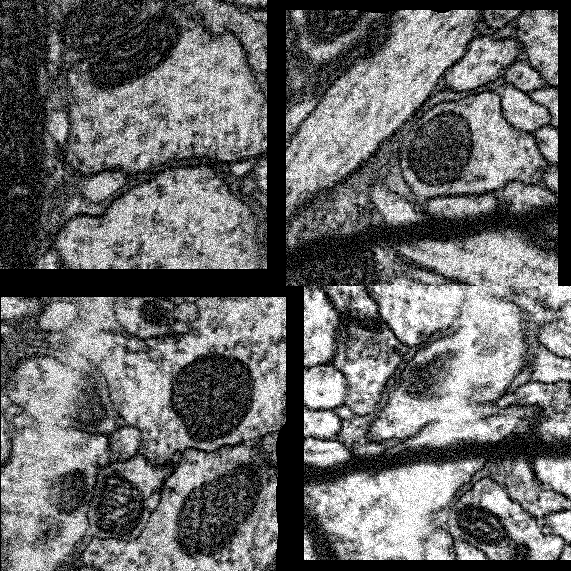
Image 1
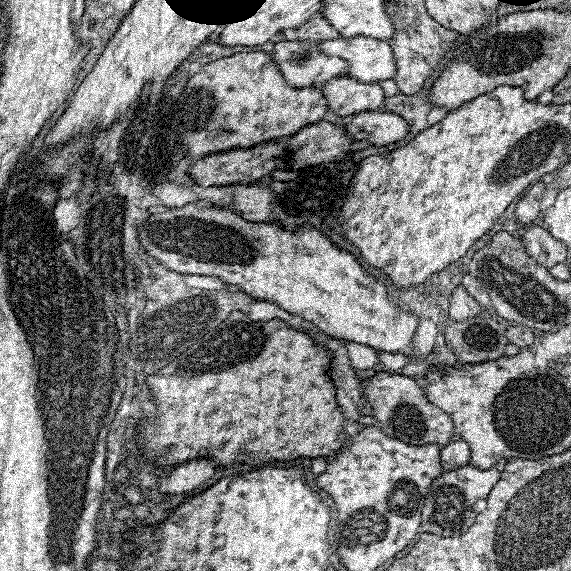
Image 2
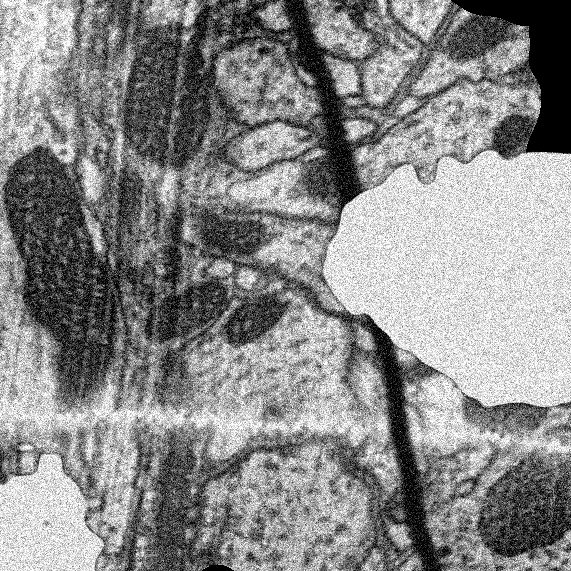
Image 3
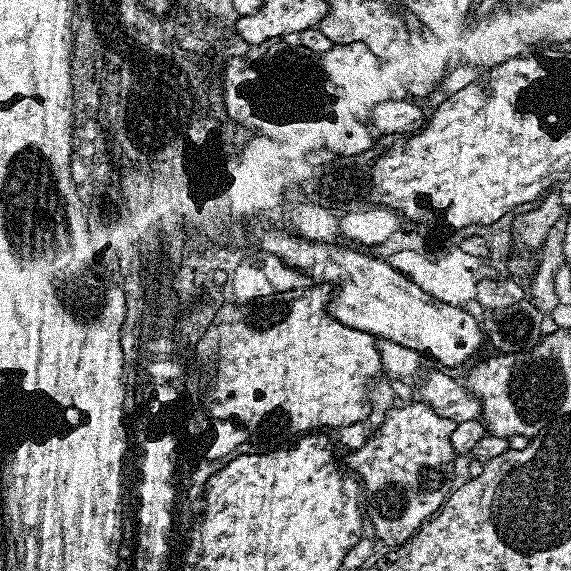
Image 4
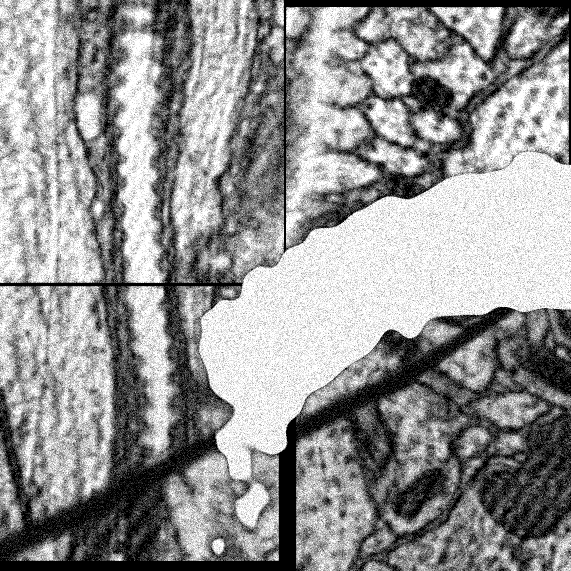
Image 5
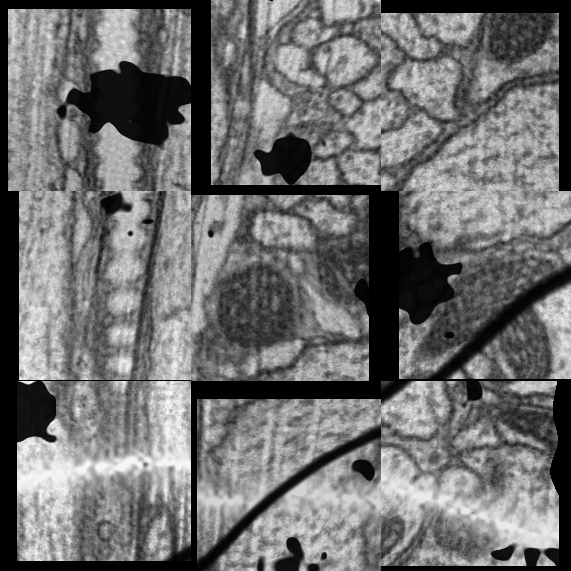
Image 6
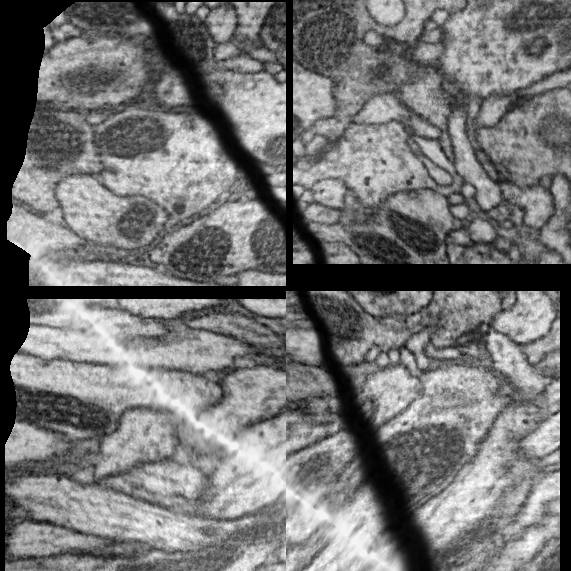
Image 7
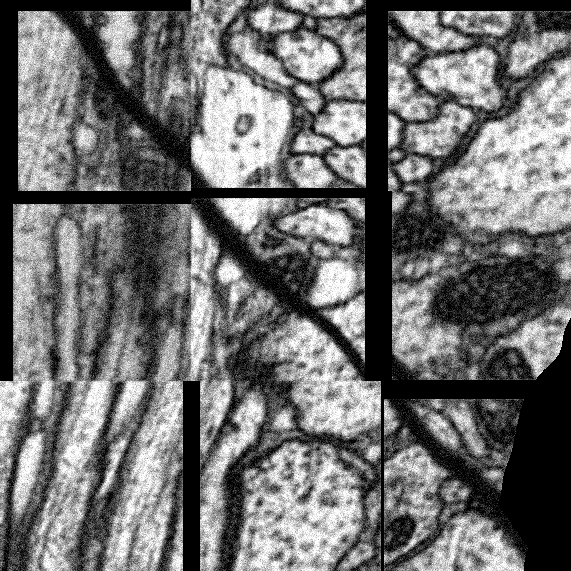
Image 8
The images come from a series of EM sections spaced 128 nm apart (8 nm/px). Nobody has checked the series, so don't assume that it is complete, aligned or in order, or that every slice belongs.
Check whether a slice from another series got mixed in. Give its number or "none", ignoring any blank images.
7

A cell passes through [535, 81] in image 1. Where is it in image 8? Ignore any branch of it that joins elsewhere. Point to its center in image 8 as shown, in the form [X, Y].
[312, 100]

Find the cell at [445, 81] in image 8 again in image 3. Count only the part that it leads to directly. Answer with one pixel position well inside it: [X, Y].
[421, 0]

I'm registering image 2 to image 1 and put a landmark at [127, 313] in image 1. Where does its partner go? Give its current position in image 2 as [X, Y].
[452, 340]

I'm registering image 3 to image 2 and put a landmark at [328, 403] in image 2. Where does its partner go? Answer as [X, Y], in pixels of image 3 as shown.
[329, 382]

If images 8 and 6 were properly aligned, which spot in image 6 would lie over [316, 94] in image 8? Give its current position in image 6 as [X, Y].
[363, 98]

